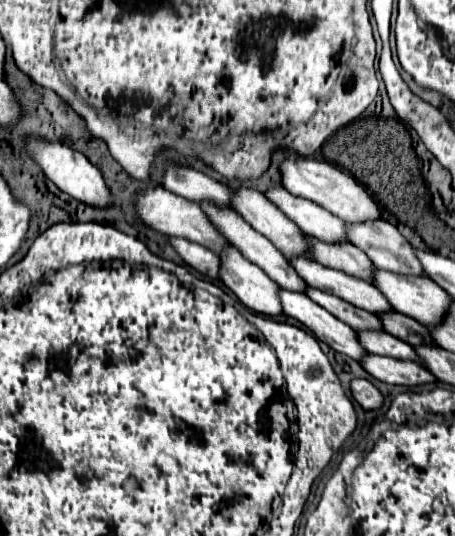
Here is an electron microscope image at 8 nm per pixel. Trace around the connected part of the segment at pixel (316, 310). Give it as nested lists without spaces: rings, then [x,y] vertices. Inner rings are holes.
[[[281,290],[281,302],[283,302],[285,314],[305,324],[317,336],[317,340],[325,342],[335,352],[347,354],[349,358],[361,362],[361,356],[367,350],[363,350],[361,344],[357,344],[357,334],[353,328],[333,318],[319,304],[313,304],[313,300],[309,300],[309,296],[305,294]]]

